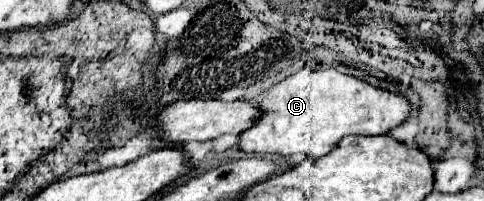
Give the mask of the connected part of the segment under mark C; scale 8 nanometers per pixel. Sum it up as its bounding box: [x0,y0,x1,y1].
[241,68,411,158]

